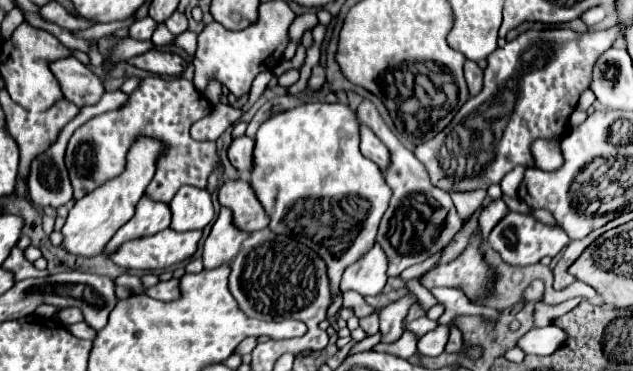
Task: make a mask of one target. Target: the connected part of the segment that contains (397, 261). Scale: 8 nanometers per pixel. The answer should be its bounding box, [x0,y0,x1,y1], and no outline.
[357,99,463,277]

